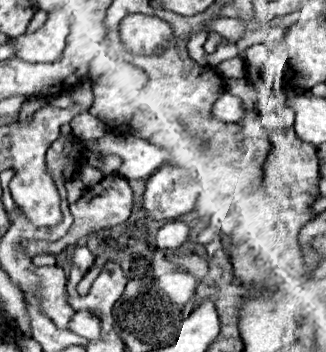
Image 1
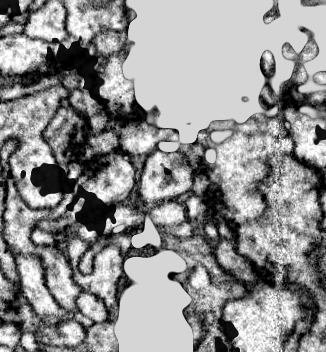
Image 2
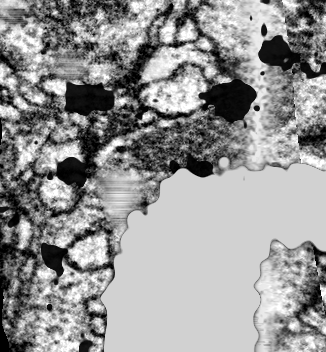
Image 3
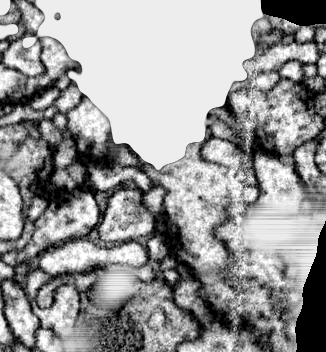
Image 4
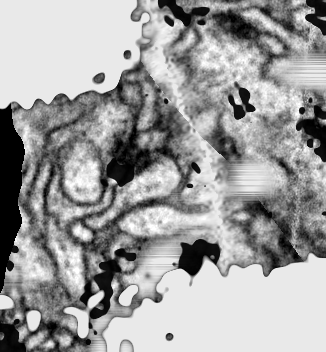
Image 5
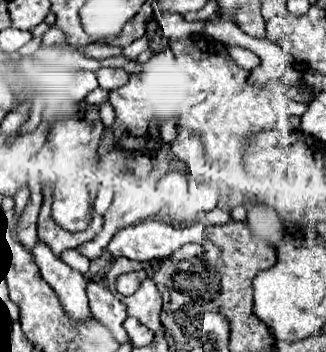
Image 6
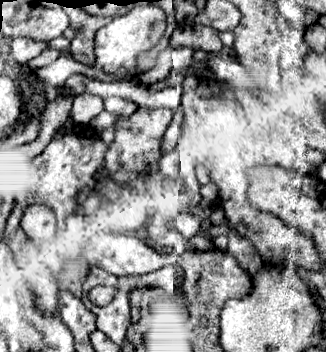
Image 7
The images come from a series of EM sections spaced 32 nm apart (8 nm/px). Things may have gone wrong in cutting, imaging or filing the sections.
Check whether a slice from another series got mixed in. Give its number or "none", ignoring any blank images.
3

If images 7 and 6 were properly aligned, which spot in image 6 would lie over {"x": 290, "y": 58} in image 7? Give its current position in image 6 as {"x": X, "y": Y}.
{"x": 274, "y": 5}

